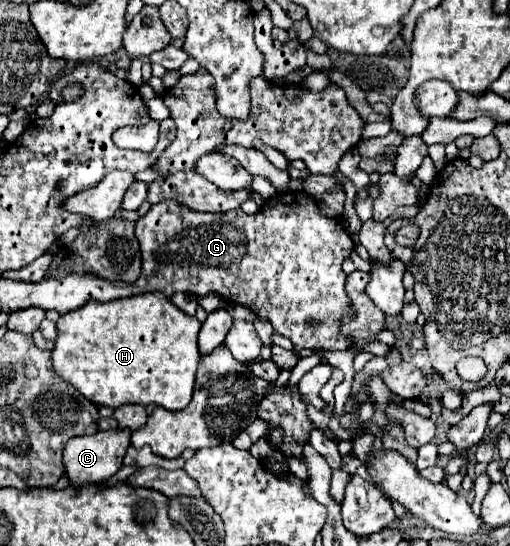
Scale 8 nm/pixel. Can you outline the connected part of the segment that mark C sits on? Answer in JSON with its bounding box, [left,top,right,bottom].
[64,428,132,486]

